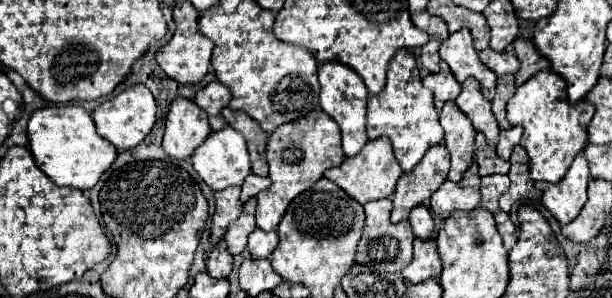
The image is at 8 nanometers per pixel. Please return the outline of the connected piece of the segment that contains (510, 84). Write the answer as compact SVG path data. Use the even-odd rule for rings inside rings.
M501 75L497 77L497 87L495 87L495 99L493 99L493 115L497 119L499 129L509 129L509 121L505 119L505 105L515 93L515 77L513 75Z

